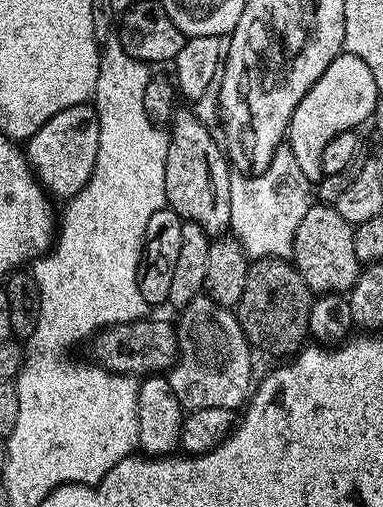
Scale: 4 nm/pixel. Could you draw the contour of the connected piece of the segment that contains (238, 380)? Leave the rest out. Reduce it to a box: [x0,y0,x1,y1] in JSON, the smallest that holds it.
[168,293,252,412]

